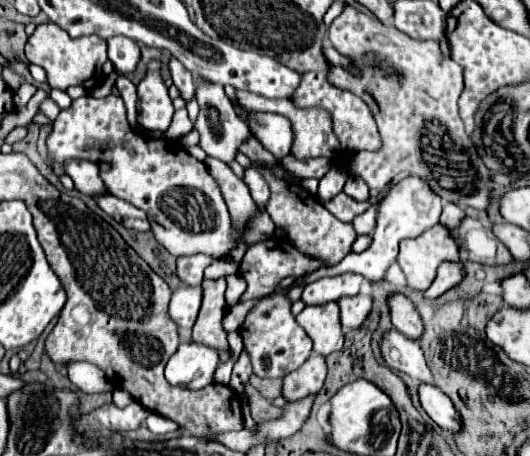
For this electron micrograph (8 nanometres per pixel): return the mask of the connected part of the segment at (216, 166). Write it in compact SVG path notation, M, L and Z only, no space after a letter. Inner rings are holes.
M206 157L206 167L210 169L210 175L218 181L218 187L222 191L222 197L230 209L230 219L234 221L234 249L230 249L230 253L226 253L226 257L220 257L222 261L232 261L234 265L242 263L242 257L248 249L246 241L244 241L244 233L246 233L246 225L250 223L250 217L254 217L254 213L258 213L258 205L254 203L246 183L242 179L238 179L234 175L234 171L212 157Z

